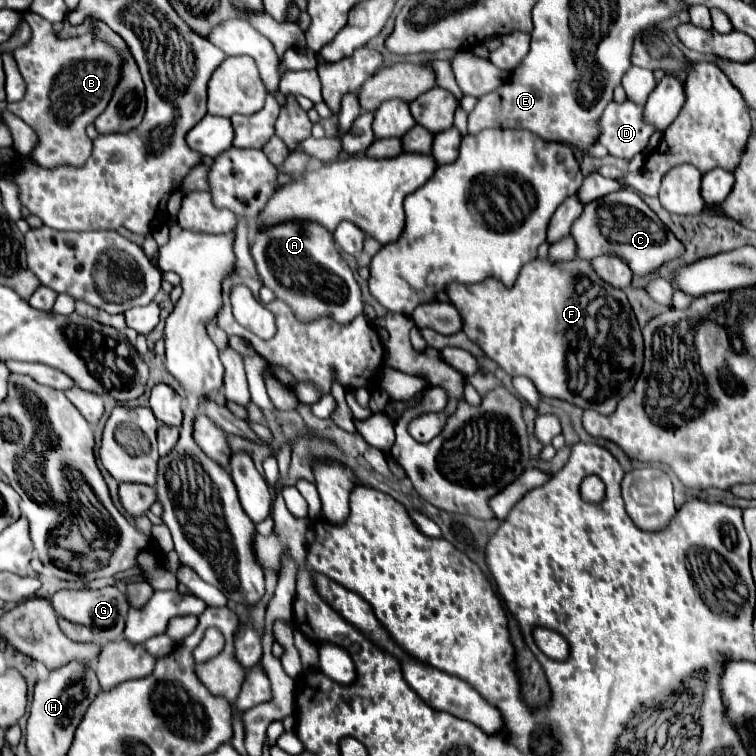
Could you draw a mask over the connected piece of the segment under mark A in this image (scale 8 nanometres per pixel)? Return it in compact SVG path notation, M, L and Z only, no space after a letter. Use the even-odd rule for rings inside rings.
M289 220L263 228L255 234L251 256L263 284L271 288L279 300L291 304L301 320L331 316L339 322L351 322L355 316L363 314L359 284L341 258L333 234L325 226L311 220Z

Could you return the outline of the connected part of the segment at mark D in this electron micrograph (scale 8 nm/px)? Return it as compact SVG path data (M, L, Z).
M631 100L621 104L609 102L599 124L603 126L599 142L611 156L623 160L631 160L635 154L645 150L651 134L655 132L655 126L643 120L643 106Z

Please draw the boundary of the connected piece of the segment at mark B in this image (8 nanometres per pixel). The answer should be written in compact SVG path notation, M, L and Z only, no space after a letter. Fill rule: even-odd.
M25 12L25 22L31 26L33 36L29 44L17 48L13 56L27 90L23 100L7 104L7 110L39 132L39 148L33 152L33 160L39 166L83 166L91 156L91 140L85 128L107 108L115 86L121 82L125 58L93 30L77 38L61 40L53 34L51 24L37 14Z

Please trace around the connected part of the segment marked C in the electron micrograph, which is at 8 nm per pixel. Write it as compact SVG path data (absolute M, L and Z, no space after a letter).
M621 190L615 194L607 194L595 202L585 204L585 210L579 220L575 220L571 228L571 236L575 236L579 258L593 260L601 254L621 256L633 274L645 276L653 272L663 262L681 256L683 246L671 232L661 224L657 214L639 198L639 194L631 190Z

